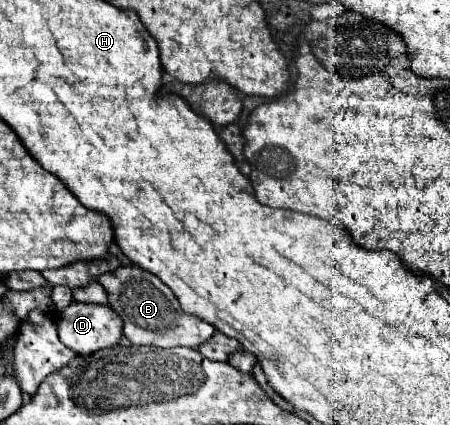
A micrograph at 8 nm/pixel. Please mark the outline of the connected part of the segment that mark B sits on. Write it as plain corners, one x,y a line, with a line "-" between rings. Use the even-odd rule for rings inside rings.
118,267
112,273
98,277
98,283
108,293
108,305
122,317
124,335
134,345
158,345
158,347
198,347
210,339
214,327
198,317
186,315
172,291
152,273
140,267

